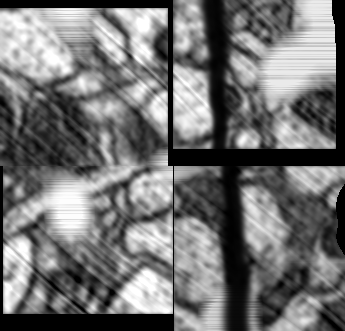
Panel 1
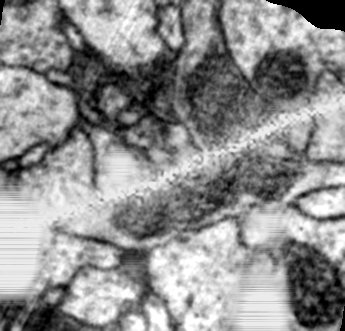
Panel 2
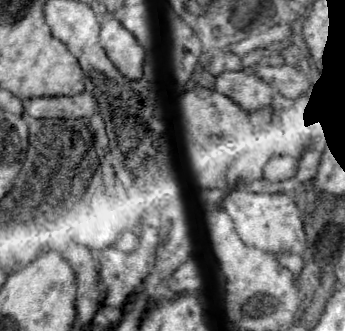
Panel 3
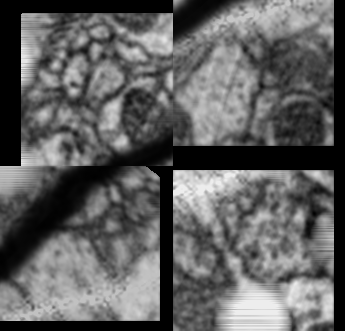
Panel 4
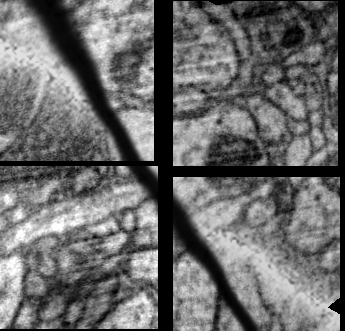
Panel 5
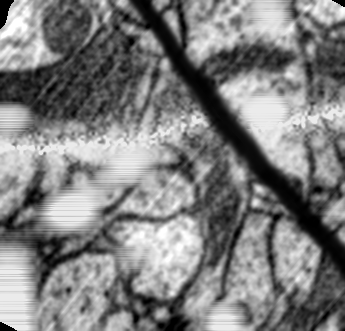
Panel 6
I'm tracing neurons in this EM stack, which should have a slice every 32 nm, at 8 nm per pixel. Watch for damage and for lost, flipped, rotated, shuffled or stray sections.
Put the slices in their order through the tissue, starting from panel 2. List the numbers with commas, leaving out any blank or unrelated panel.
2, 3, 6, 5, 1, 4

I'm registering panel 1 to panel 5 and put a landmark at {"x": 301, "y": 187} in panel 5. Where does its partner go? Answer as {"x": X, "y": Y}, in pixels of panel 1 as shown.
{"x": 279, "y": 118}

